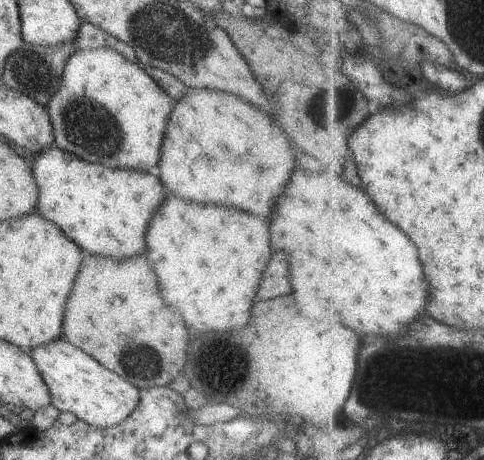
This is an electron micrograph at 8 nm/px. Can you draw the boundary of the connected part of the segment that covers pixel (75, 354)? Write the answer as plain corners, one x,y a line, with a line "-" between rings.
64,338
43,343
28,353
48,386
51,404
61,412
70,411
79,420
108,429
122,423
138,407
139,389
133,383
105,368

